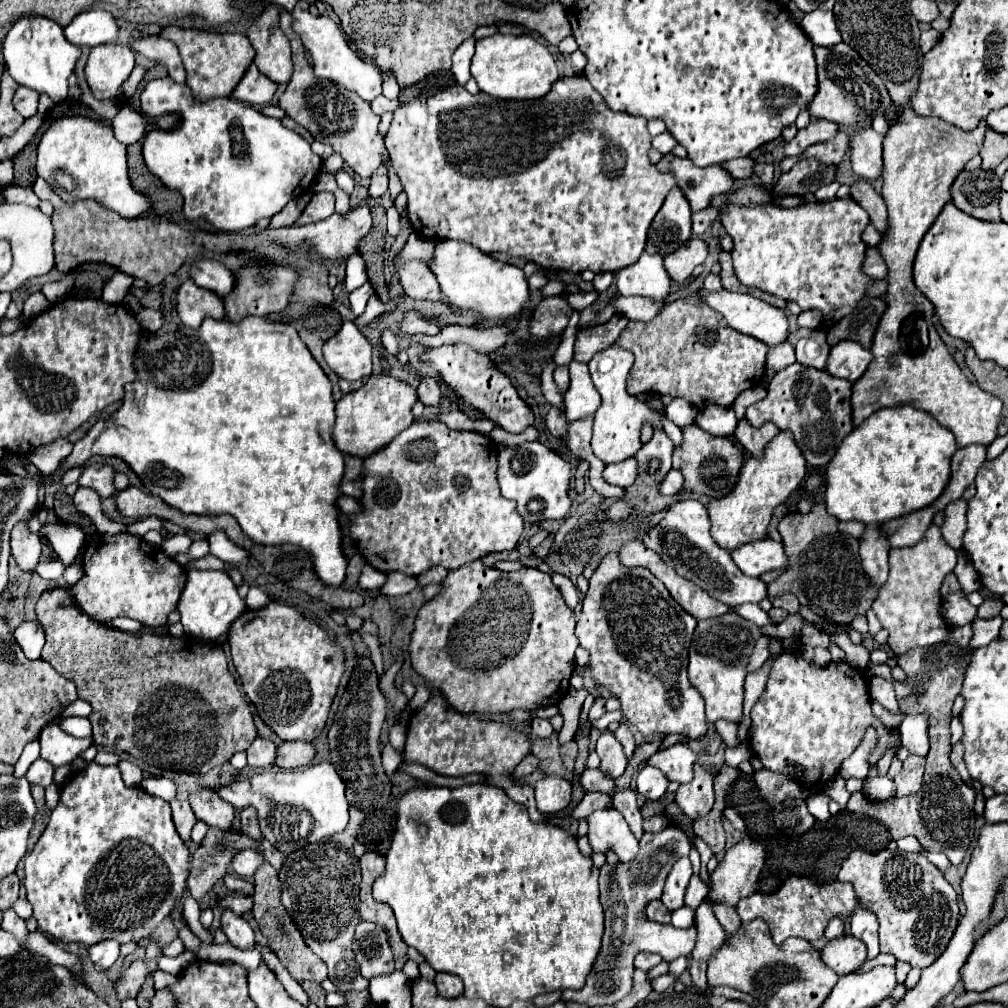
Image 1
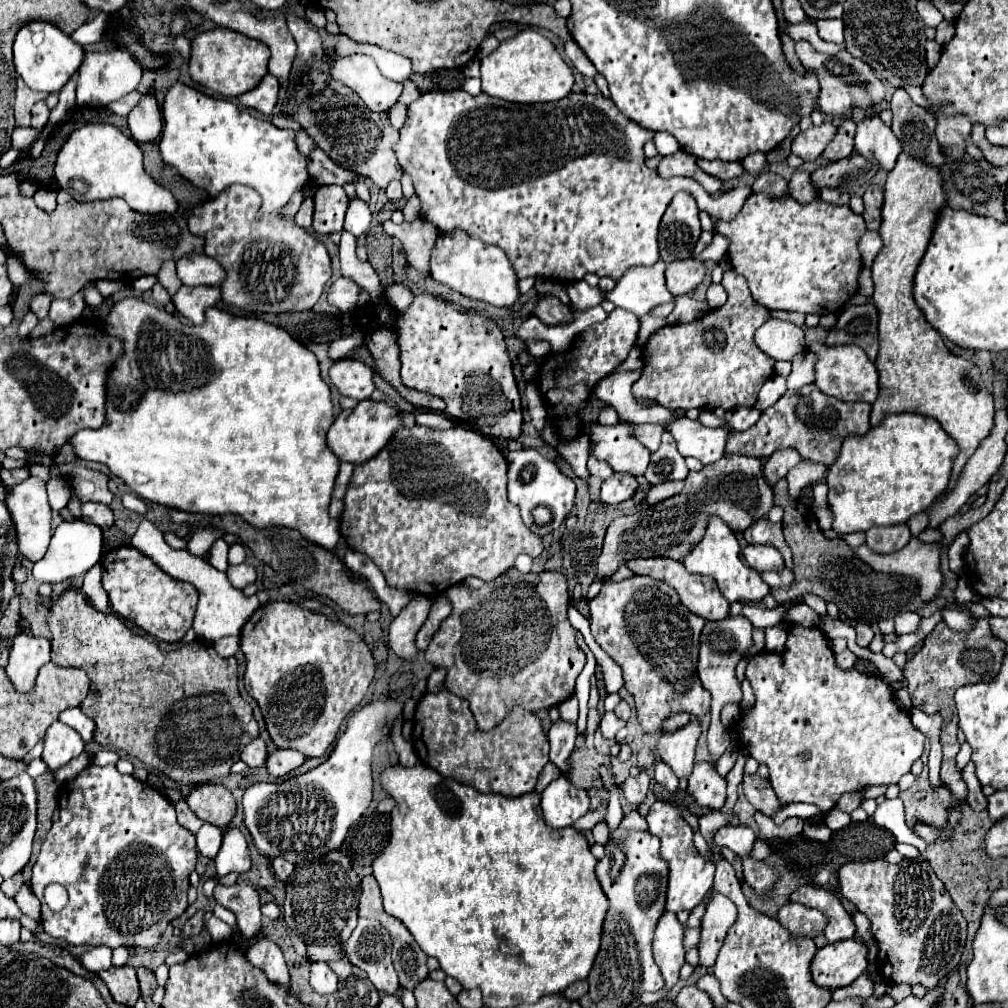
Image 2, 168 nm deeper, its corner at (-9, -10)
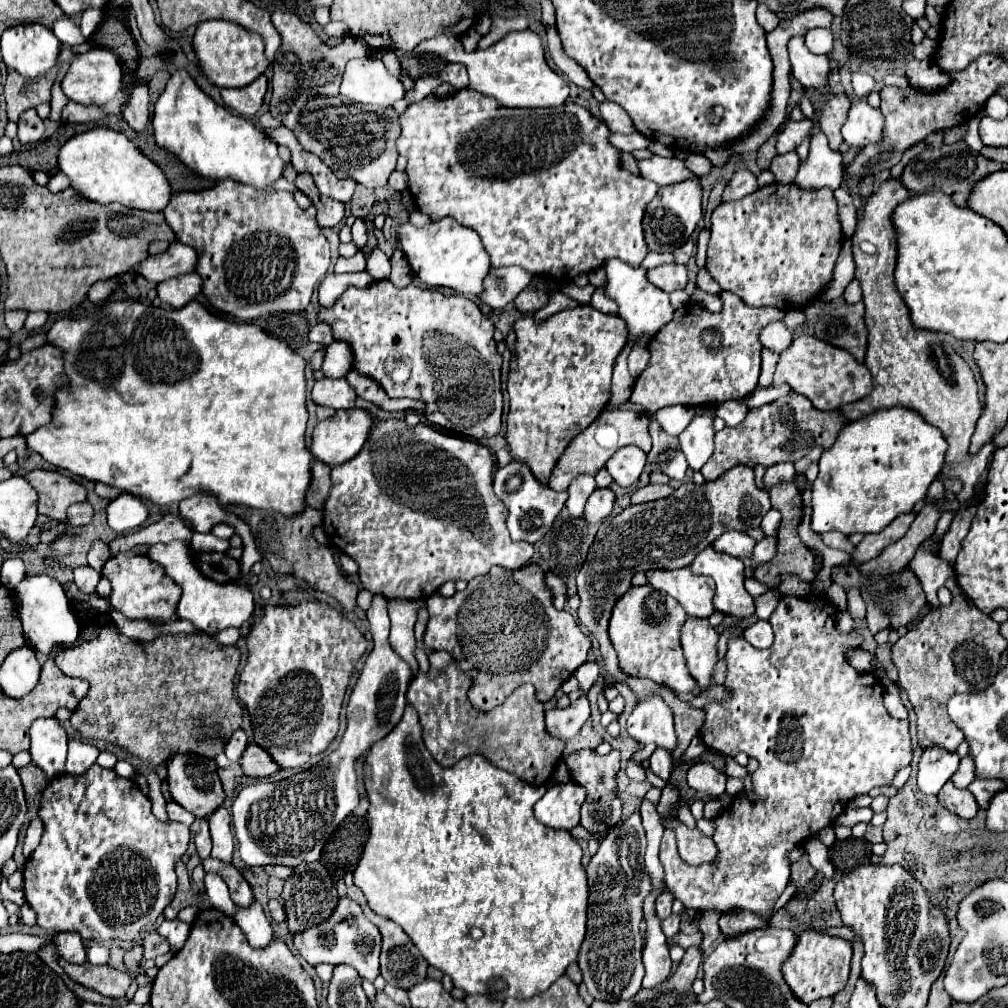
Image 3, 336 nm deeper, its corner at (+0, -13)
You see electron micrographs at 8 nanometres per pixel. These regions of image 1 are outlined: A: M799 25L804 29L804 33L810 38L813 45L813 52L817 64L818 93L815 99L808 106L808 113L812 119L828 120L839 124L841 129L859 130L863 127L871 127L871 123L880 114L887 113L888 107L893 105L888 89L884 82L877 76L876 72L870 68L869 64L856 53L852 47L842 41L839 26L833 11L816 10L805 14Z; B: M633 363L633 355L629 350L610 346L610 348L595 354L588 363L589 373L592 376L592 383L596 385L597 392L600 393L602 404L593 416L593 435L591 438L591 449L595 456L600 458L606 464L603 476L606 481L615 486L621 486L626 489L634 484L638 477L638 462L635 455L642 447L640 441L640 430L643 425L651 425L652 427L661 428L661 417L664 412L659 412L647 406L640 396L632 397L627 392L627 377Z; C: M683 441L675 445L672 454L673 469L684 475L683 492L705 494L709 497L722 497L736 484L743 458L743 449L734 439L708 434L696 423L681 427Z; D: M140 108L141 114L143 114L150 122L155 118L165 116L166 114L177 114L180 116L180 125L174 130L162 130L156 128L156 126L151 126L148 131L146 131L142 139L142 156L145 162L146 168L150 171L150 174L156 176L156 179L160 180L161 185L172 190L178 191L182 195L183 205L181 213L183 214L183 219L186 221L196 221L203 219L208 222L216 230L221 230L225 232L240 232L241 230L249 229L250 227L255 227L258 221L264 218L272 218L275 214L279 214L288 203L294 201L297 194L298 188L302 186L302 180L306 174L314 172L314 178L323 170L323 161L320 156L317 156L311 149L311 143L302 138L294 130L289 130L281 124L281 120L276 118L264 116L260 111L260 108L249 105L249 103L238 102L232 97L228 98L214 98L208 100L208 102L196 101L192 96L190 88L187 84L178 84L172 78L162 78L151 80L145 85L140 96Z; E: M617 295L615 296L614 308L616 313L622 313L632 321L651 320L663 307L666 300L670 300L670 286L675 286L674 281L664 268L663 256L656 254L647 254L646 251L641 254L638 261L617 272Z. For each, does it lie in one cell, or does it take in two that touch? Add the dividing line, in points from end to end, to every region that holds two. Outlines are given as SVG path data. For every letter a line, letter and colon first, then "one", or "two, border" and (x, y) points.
A: two, border (842, 42), (839, 41), (830, 47), (813, 47)
B: two, border (634, 457), (626, 457), (606, 465)
C: one
D: one
E: two, border (617, 295), (643, 296), (663, 302)

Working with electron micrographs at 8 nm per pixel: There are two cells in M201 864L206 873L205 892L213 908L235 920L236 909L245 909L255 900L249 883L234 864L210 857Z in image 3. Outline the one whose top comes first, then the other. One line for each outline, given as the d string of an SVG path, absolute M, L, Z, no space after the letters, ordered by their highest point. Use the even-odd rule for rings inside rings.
M210 857L203 859L201 864L204 868L204 873L219 874L223 878L229 894L231 894L231 899L237 908L245 909L247 906L252 905L255 900L253 891L234 864L225 864L223 861Z
M208 873L205 875L205 887L205 892L213 908L235 920L234 914L237 907L231 899L231 894L229 894L223 878L219 874Z

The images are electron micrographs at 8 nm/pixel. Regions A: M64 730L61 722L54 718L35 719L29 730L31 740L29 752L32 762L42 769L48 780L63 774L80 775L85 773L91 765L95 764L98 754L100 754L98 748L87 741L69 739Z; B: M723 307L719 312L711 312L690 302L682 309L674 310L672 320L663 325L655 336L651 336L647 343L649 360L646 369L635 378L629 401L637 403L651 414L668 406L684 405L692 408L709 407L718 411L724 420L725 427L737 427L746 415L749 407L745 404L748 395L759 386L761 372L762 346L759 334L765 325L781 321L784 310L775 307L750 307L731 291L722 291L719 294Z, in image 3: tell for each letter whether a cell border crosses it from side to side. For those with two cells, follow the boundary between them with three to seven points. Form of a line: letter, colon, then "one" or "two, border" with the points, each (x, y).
A: two, border (70, 739), (66, 747), (65, 773)
B: two, border (744, 400), (731, 399), (721, 405), (718, 410)

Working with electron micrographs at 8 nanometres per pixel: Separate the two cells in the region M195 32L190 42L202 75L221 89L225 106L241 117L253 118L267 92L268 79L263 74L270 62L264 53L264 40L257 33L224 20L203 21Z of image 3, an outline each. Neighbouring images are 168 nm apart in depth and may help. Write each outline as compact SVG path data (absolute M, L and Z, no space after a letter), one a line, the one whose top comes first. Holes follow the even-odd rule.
M203 21L197 26L191 47L202 75L220 89L239 89L260 78L269 66L264 53L264 40L231 21Z
M262 75L246 87L221 89L225 106L241 117L253 118L261 109L267 92L267 77Z

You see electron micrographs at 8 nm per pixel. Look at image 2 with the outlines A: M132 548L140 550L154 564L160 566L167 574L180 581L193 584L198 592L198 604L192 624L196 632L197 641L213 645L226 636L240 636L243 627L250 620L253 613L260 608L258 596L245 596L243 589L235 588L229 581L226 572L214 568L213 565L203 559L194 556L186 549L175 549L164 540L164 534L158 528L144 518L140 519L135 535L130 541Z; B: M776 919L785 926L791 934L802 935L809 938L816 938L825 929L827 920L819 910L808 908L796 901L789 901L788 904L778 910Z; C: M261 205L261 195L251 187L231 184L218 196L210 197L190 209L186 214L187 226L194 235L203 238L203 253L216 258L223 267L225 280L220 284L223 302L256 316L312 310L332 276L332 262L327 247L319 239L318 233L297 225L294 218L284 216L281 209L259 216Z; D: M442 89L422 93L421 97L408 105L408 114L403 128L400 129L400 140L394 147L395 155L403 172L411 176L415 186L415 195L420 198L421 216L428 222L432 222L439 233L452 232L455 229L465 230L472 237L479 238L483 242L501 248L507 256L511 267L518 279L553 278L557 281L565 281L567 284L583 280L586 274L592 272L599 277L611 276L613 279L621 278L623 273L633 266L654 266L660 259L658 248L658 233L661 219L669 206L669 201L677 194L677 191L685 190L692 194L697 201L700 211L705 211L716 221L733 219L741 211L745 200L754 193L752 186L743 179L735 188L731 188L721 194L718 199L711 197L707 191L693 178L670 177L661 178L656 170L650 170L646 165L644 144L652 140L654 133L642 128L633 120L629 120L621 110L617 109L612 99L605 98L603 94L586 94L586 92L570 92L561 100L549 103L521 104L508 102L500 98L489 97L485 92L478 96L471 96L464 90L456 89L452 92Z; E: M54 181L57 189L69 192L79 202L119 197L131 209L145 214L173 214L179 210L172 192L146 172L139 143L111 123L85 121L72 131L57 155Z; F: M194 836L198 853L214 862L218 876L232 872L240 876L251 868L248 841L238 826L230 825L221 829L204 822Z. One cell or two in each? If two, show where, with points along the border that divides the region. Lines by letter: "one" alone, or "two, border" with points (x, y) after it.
A: one
B: one
C: one
D: one
E: one
F: two, border (223, 829), (220, 847), (213, 860)

